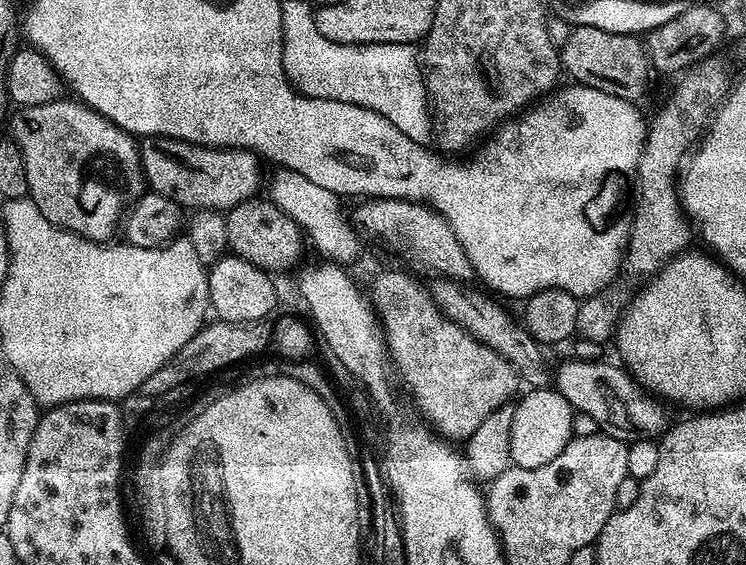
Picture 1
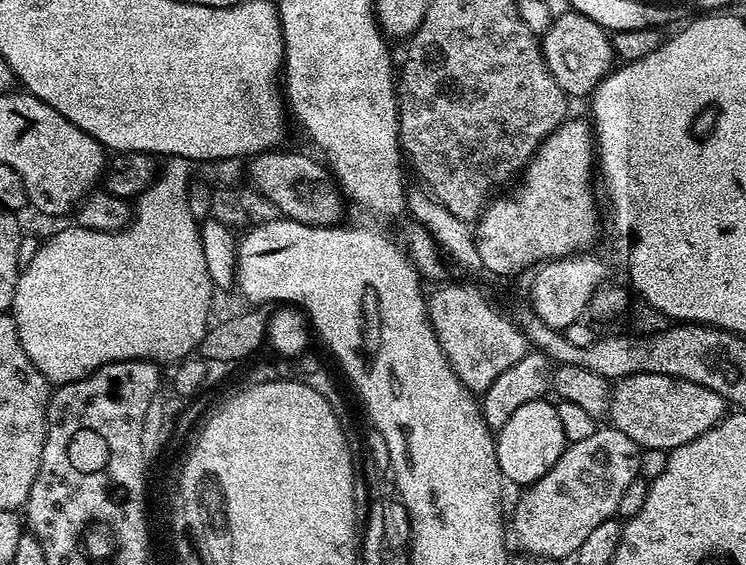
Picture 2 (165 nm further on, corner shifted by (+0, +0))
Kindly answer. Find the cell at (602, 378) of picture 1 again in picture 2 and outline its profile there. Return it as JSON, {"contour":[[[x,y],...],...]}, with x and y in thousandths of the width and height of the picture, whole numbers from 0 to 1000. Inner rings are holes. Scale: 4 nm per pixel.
{"contour":[[[858,660],[836,667],[820,692],[816,745],[859,795],[901,798],[954,759],[975,731],[976,713],[946,683],[898,664]]]}

